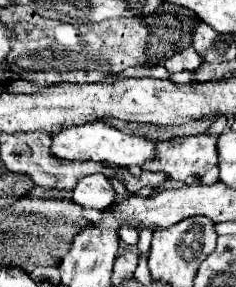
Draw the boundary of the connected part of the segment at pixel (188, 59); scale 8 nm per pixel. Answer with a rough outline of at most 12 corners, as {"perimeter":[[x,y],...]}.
{"perimeter":[[194,47],[164,61],[172,73],[194,71],[202,65],[202,55]]}

